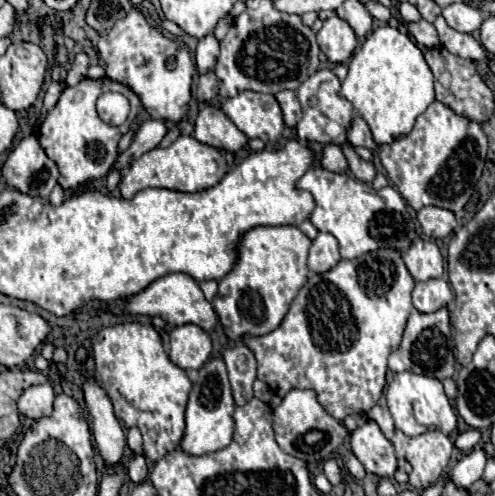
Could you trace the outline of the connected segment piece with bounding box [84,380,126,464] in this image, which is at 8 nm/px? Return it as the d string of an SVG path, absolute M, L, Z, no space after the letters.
M86 380L84 384L84 398L88 410L92 414L92 434L104 464L116 464L122 460L122 452L126 448L126 434L118 418L114 416L112 402L108 394L98 386L94 380Z

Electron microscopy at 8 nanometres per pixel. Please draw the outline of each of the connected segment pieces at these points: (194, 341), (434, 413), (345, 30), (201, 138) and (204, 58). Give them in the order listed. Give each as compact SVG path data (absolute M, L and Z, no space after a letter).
M184 324L170 332L170 360L182 370L198 370L210 358L210 336L196 324Z
M398 372L388 386L386 400L396 428L402 430L406 436L418 436L422 434L422 428L440 428L446 436L458 430L458 416L452 410L448 396L444 394L442 382L436 378L420 376L414 372Z
M332 16L324 22L322 30L316 34L320 50L326 54L328 62L340 64L346 62L356 48L356 34L348 22L338 16Z
M202 106L198 112L194 128L196 128L194 138L198 142L210 144L214 148L238 152L248 142L244 132L240 132L232 124L232 120L216 106Z
M208 34L208 36L200 38L198 46L196 46L196 66L198 66L198 72L204 74L208 70L214 70L216 56L218 56L218 40L214 38L214 34Z

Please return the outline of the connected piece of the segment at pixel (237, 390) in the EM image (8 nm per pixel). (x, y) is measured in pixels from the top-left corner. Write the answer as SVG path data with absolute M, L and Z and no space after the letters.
M244 344L226 348L222 358L228 368L234 400L238 406L242 406L252 398L252 382L256 380L256 358Z

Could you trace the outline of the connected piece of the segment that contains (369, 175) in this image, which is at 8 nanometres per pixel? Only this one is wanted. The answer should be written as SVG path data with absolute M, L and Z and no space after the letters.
M350 144L342 146L342 150L344 150L344 156L346 156L348 166L350 166L350 170L354 172L354 176L356 176L358 180L370 184L370 182L374 180L374 176L376 176L376 168L374 168L374 164L362 160L362 158L354 152L354 148L352 148Z

